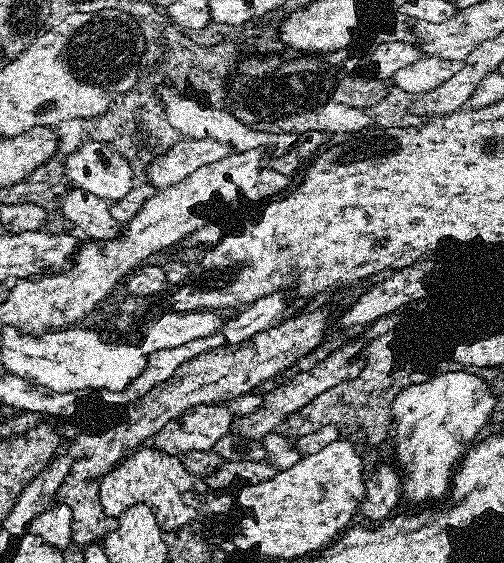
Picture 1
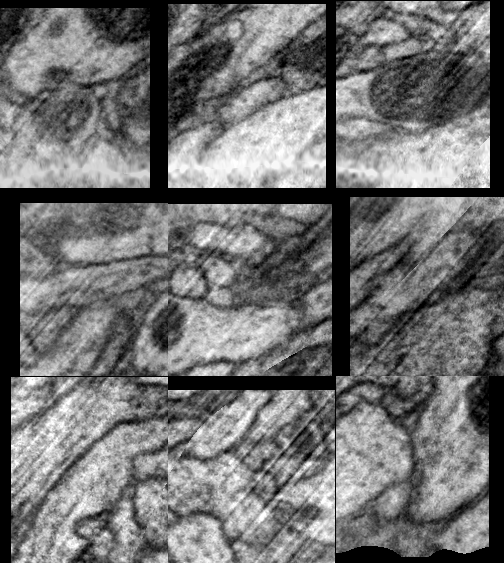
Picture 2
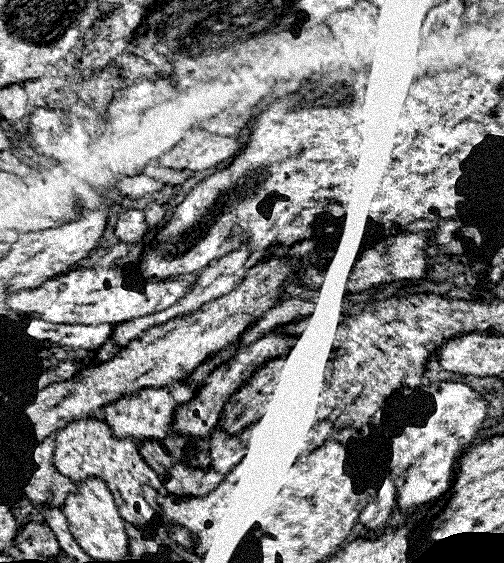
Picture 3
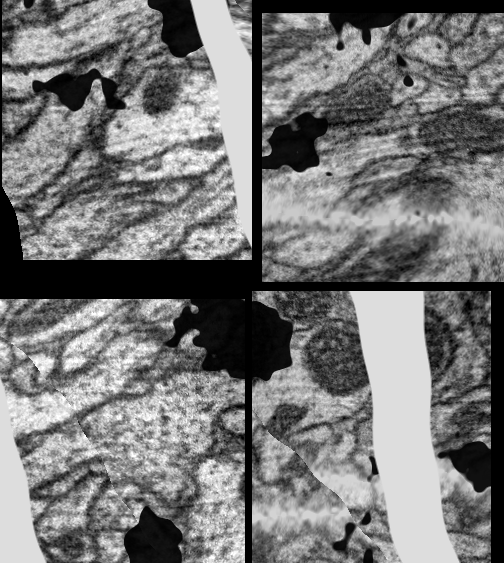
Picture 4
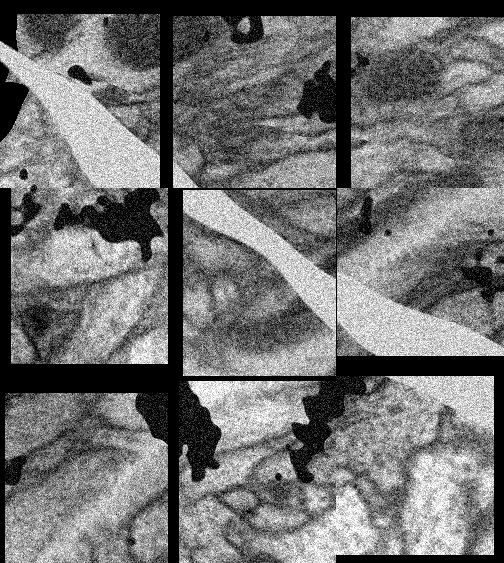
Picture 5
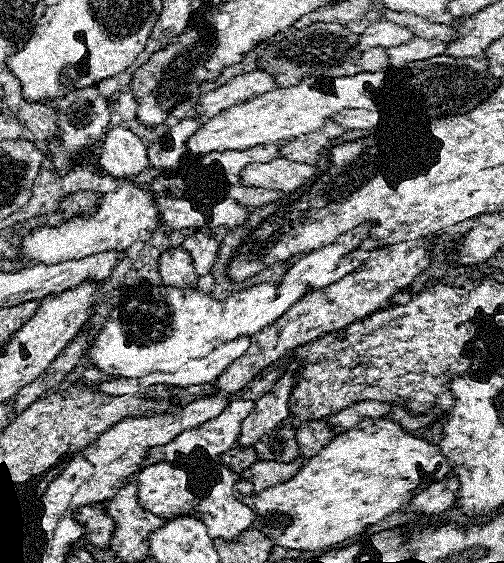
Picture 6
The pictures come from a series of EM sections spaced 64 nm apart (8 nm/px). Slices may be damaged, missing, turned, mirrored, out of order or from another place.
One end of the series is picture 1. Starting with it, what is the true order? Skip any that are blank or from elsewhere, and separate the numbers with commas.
1, 3, 5, 4, 6, 2

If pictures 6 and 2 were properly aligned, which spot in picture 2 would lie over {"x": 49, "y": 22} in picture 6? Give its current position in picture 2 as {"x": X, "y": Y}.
{"x": 36, "y": 25}

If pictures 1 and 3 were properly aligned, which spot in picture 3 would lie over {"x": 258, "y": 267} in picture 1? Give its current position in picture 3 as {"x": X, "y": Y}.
{"x": 205, "y": 233}

